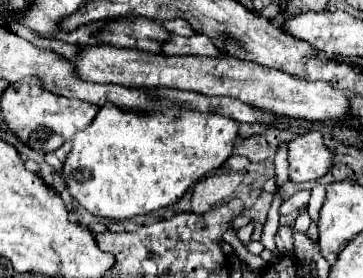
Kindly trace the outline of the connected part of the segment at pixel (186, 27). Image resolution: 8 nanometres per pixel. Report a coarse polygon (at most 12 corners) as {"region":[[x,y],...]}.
{"region":[[166,20],[164,26],[172,34],[192,36],[186,20]]}

